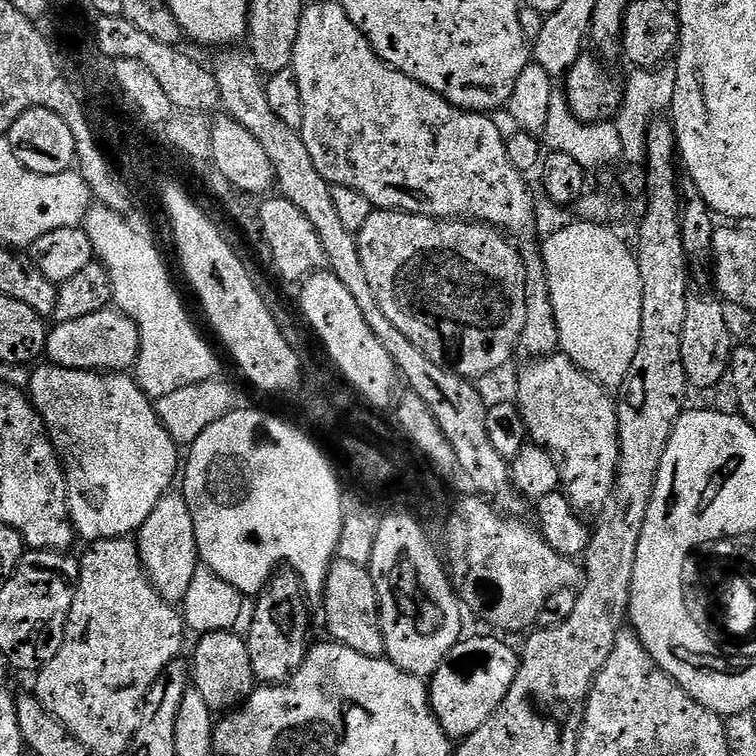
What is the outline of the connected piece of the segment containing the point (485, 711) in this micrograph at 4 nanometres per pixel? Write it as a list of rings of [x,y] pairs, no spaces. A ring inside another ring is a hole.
[[[496,634],[461,639],[455,644],[444,665],[430,677],[428,684],[428,703],[431,704],[442,730],[453,741],[474,734],[482,722],[486,722],[502,706],[514,678],[518,674],[520,658],[517,649],[512,649],[504,639]],[[484,652],[484,661],[480,661]]]

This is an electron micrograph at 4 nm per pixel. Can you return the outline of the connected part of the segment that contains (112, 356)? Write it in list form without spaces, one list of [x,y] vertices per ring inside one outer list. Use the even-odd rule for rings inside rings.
[[[119,310],[86,314],[86,318],[56,324],[49,331],[46,356],[51,363],[63,368],[124,374],[135,365],[140,356],[140,331],[136,323]]]

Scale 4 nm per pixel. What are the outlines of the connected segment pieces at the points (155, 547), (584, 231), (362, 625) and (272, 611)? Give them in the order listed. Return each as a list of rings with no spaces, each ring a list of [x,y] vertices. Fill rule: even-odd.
[[[169,490],[160,499],[158,506],[150,510],[150,518],[140,527],[138,533],[140,561],[152,579],[152,585],[159,590],[162,598],[173,606],[183,605],[186,592],[193,581],[195,570],[201,567],[198,538],[194,536],[194,518],[190,518],[190,506],[183,491]]]
[[[575,222],[568,224],[565,228],[560,228],[557,232],[552,232],[542,240],[542,259],[544,261],[544,275],[548,282],[548,296],[552,299],[552,309],[556,319],[556,329],[560,335],[559,351],[563,355],[569,356],[578,367],[588,376],[593,376],[598,383],[604,385],[609,390],[619,389],[624,383],[626,374],[630,370],[630,362],[634,362],[634,354],[638,354],[638,342],[640,341],[640,331],[642,330],[642,298],[644,297],[642,288],[642,274],[636,261],[636,253],[631,247],[627,248],[614,233],[600,222]]]
[[[337,558],[332,561],[332,569],[328,572],[324,595],[324,624],[333,641],[350,646],[350,650],[358,650],[358,654],[367,656],[384,656],[384,639],[380,629],[380,603],[376,593],[376,582],[371,571],[352,560]]]
[[[284,570],[257,597],[254,621],[246,631],[251,668],[259,683],[283,683],[300,668],[308,649],[308,612],[299,577]]]

